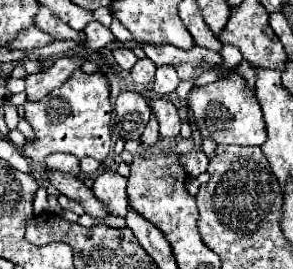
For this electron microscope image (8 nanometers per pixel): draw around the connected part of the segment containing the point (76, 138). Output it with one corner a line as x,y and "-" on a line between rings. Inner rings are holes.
74,71
70,79
60,85
58,89
52,89
42,101
26,103
24,105
26,119
36,131
36,141
26,141
24,155
30,161
42,163
44,157
50,153
70,153
76,157
94,157
98,161
104,161
110,151
110,99
108,99
108,81
100,73
84,73

